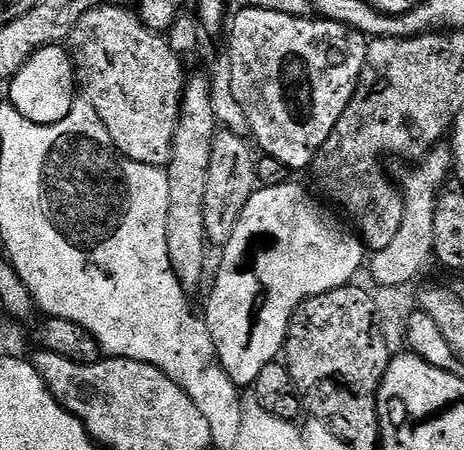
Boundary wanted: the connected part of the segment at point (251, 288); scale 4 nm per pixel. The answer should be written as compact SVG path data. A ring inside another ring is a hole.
M299 185L256 188L241 211L241 219L237 219L237 227L233 227L233 235L229 235L226 245L222 246L219 274L207 297L205 324L211 333L219 362L237 386L254 386L261 370L276 364L278 357L275 356L284 352L295 308L302 301L352 284L359 268L362 265L364 268L363 242L342 220L339 222L333 214L327 213L328 206L316 197L310 197Z

